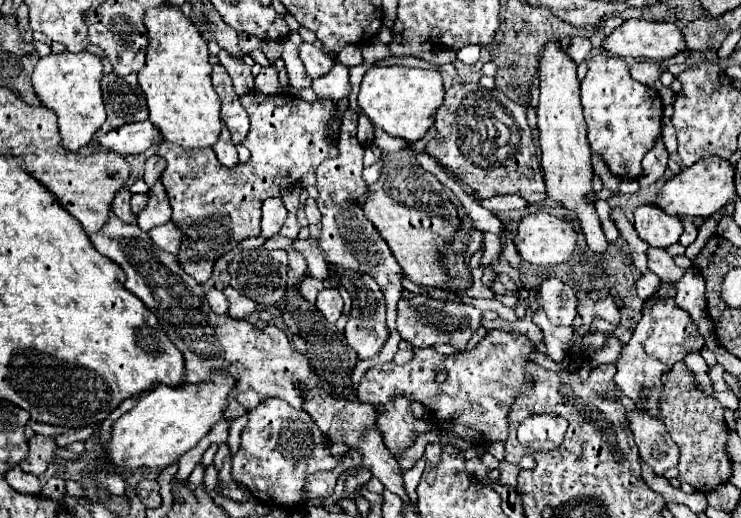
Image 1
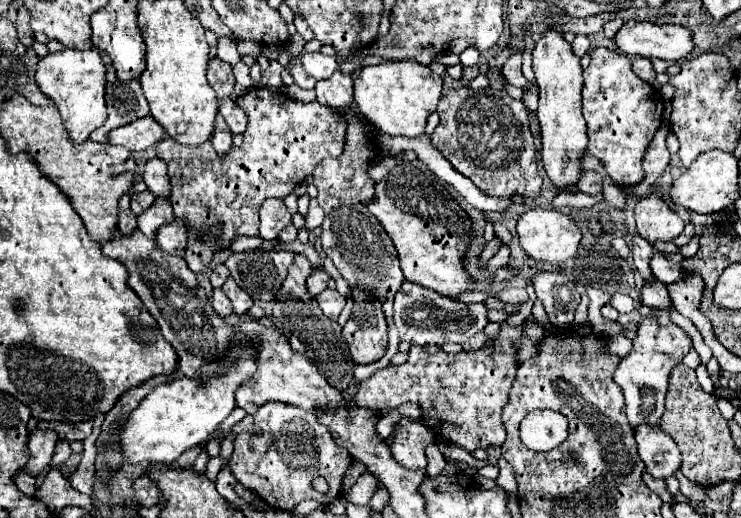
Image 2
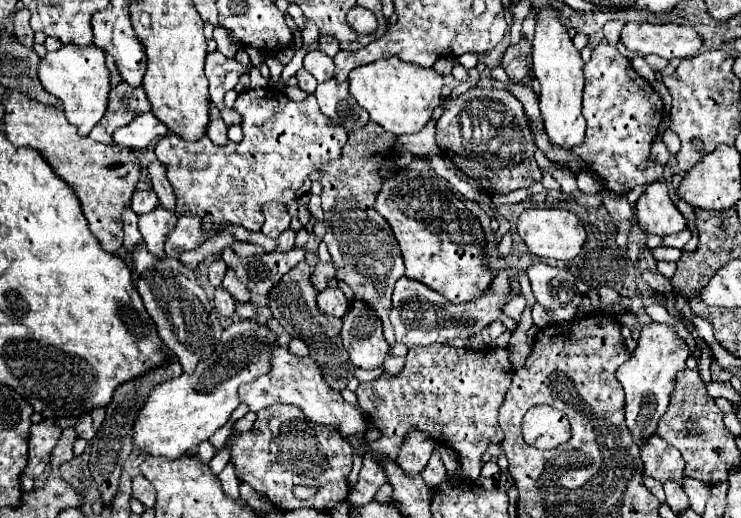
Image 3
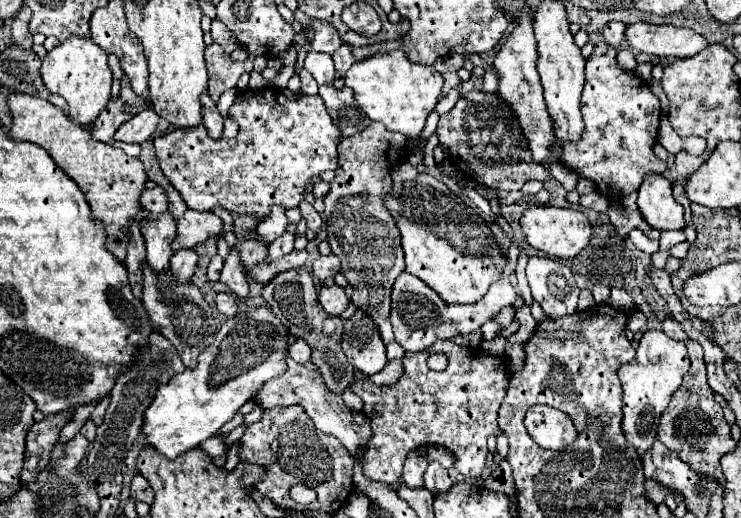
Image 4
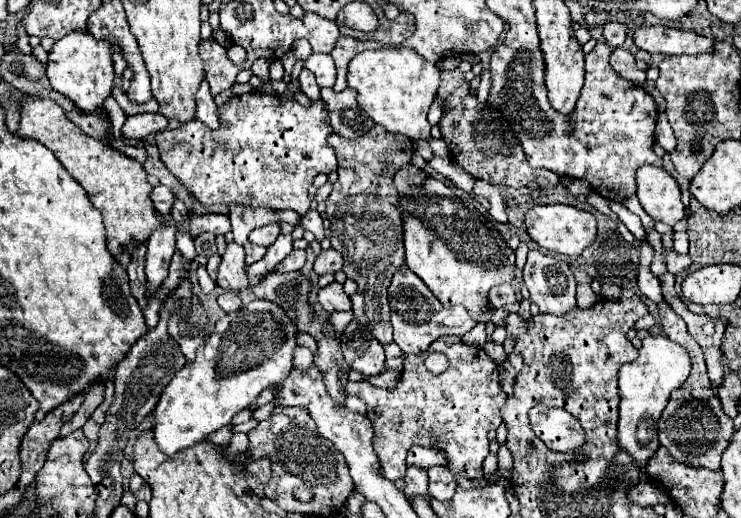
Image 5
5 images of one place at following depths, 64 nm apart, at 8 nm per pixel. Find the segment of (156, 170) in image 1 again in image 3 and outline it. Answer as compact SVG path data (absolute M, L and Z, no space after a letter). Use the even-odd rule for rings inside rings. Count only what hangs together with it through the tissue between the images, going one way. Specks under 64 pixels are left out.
M154 160L154 162L148 164L148 180L150 180L152 190L158 194L160 204L164 208L176 212L176 208L174 208L174 204L176 204L174 202L174 192L172 192L172 186L170 186L168 178L166 178L166 168L164 168L164 164L160 164L160 160Z

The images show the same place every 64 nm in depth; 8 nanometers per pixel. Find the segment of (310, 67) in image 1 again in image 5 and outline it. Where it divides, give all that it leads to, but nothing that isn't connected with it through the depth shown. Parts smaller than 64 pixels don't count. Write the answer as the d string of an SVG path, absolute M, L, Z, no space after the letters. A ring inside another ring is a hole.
M310 54L306 60L306 68L314 72L320 88L333 87L336 80L336 68L330 54Z

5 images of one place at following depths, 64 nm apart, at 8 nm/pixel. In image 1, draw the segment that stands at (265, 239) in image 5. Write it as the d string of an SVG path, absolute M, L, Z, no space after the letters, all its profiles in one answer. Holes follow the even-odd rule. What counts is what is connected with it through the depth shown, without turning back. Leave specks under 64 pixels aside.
M268 198L262 204L262 236L266 238L274 236L282 228L286 214L288 212L286 212L282 198Z

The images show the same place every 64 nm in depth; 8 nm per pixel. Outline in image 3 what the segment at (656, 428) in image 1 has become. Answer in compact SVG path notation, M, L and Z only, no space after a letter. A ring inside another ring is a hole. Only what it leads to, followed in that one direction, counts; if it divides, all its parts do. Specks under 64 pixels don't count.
M658 434L640 444L640 456L644 462L644 474L656 478L658 482L676 480L682 484L684 478L684 458L672 444L662 440Z

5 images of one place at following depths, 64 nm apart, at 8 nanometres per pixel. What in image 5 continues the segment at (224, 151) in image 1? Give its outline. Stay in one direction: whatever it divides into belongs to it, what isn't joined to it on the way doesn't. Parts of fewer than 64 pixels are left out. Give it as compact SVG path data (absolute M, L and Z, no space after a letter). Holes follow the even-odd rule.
M202 80L202 86L196 94L196 118L202 120L208 128L220 128L220 118L218 118L218 106L214 104L214 98L210 96L208 82Z

